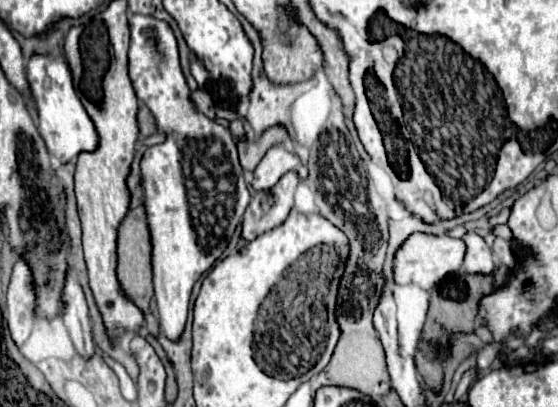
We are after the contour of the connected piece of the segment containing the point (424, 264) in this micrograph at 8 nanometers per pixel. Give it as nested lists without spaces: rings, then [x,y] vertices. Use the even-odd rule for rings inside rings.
[[[412,233],[394,255],[394,281],[398,285],[414,283],[414,285],[422,287],[424,291],[432,293],[432,289],[438,287],[438,281],[442,281],[442,277],[446,277],[446,273],[454,273],[454,271],[462,269],[464,253],[466,253],[466,245],[462,245],[462,239],[452,239],[448,235]]]

